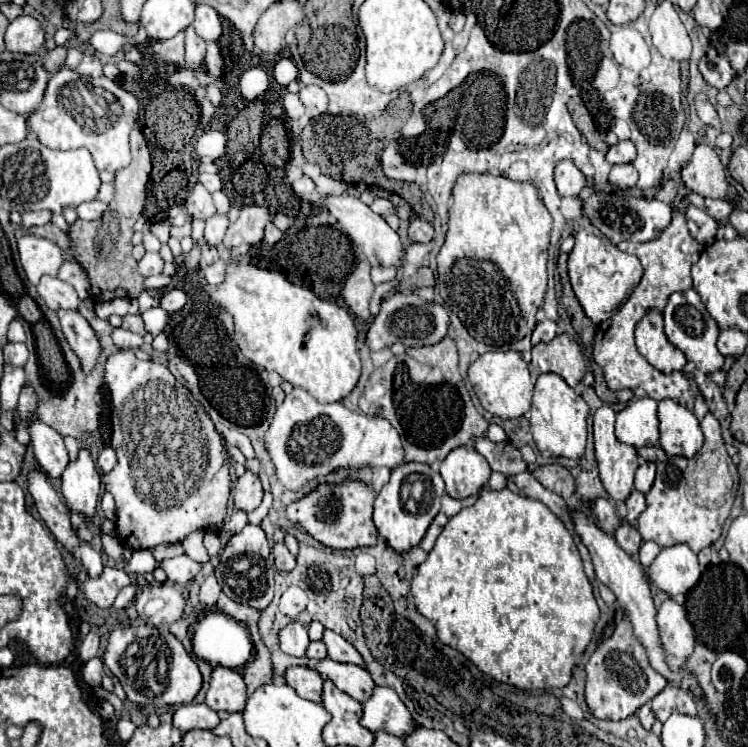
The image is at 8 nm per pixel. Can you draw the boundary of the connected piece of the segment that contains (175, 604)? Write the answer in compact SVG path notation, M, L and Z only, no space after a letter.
M150 583L138 591L134 605L142 621L146 621L148 625L160 627L166 623L170 625L182 617L186 599L184 599L184 593L178 591L178 587L174 585Z

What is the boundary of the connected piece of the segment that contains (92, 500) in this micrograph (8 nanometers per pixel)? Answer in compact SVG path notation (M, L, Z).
M86 447L78 449L78 459L68 463L62 473L62 495L66 497L66 507L70 509L70 521L78 529L78 535L86 541L92 539L90 529L84 519L96 513L100 493L100 473Z

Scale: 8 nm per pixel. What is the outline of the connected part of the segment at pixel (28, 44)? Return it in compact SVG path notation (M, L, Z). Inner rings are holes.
M20 15L6 29L6 49L16 53L36 53L44 45L44 29L32 15Z

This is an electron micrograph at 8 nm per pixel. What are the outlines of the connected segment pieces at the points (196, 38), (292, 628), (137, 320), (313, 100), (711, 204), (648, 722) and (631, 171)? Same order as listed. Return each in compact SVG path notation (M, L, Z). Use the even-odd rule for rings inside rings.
M194 27L186 29L186 69L200 69L206 55L206 43L200 35L196 35Z
M292 621L292 623L284 625L284 629L280 629L280 633L278 633L278 639L280 639L280 649L284 653L294 655L294 657L306 655L306 647L308 647L310 639L308 639L308 629L302 623Z
M126 315L122 327L124 327L124 329L130 329L130 331L134 331L134 333L138 333L138 335L144 335L144 333L146 333L142 317L136 317L136 315Z
M306 85L300 89L300 99L306 107L314 107L318 111L326 111L328 107L328 95L324 93L324 89L320 89L318 85Z
M690 193L688 195L688 201L692 205L696 205L698 209L704 209L712 219L716 221L722 221L726 219L730 213L732 213L732 203L730 201L722 201L722 199L706 199L706 197L700 197L698 193Z
M646 703L646 705L642 705L640 709L638 709L638 719L640 719L640 723L642 723L642 727L644 729L650 729L652 725L654 725L654 713L652 713L652 709L650 709L650 703Z
M626 163L626 165L614 165L612 171L610 171L608 181L610 181L614 187L628 189L628 187L634 187L634 185L636 185L638 173L636 173L634 165L630 165L630 163Z

